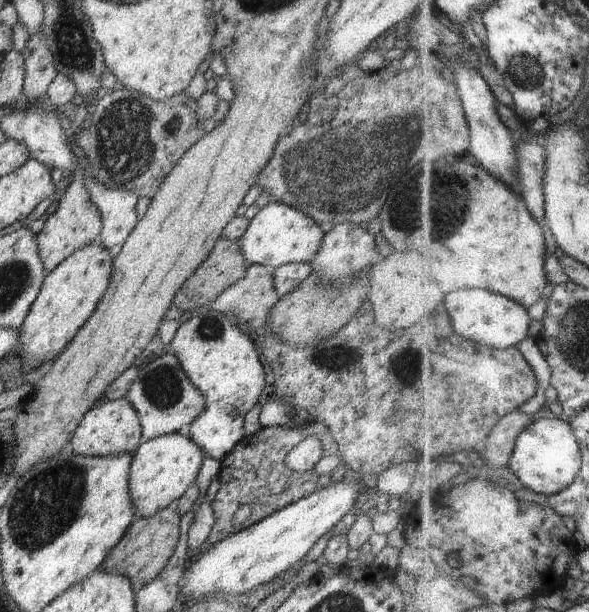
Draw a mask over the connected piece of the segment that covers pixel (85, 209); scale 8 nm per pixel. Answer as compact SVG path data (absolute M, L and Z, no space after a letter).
M83 158L80 168L73 172L73 182L59 198L59 208L54 214L48 216L45 227L38 234L38 256L46 273L52 272L74 251L100 241L102 221L98 209L90 200L83 183L85 163L85 158Z

